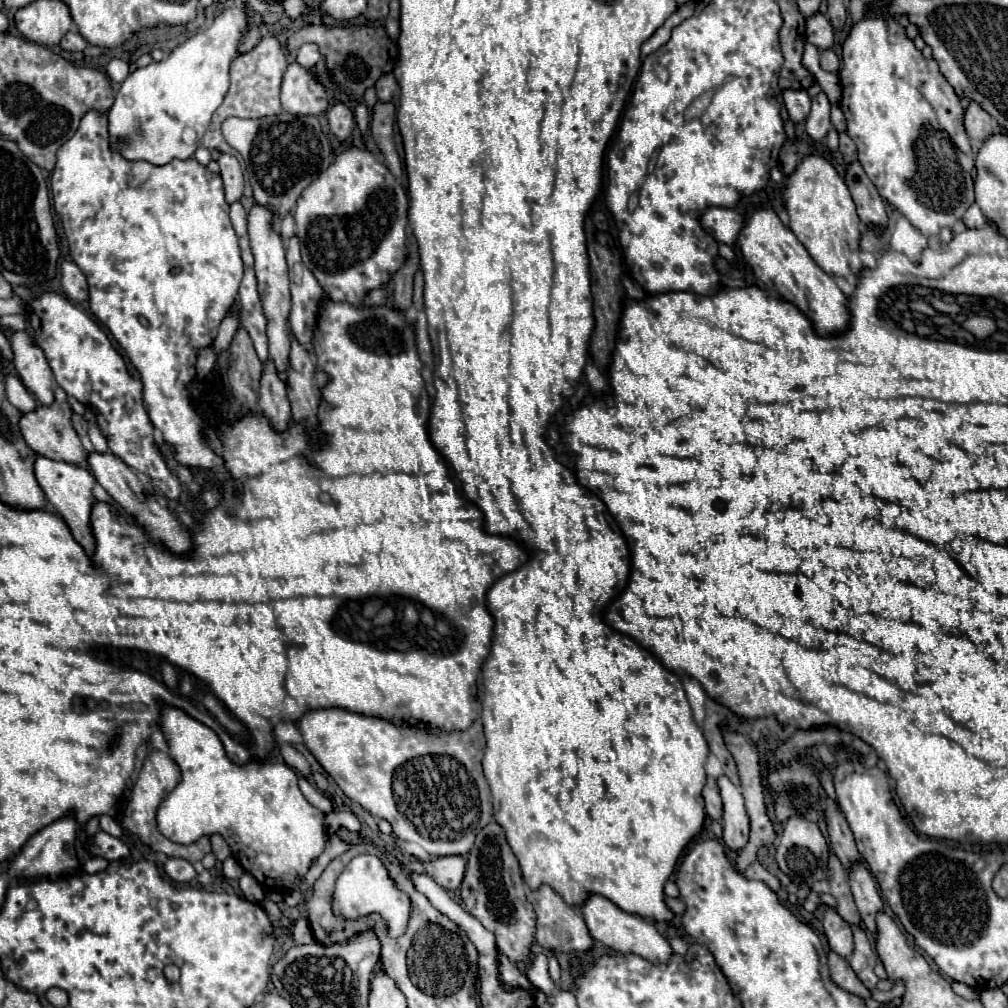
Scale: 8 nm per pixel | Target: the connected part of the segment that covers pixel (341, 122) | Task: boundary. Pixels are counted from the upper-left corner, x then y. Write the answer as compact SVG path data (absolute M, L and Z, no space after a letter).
M336 103L328 111L328 123L330 123L330 131L336 135L336 139L344 141L354 127L354 115L344 103Z

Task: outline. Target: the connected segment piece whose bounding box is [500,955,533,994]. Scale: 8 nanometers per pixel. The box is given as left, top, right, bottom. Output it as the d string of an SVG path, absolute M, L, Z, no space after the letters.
M500 955L500 981L504 981L506 987L516 987L520 985L522 989L533 994L533 987L525 975L522 975L504 955Z

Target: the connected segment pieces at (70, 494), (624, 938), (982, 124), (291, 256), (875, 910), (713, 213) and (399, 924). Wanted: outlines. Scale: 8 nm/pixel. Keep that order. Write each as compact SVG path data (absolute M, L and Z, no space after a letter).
M44 455L34 457L34 473L36 473L36 479L38 479L42 491L46 493L48 501L52 503L52 507L68 523L74 539L86 549L88 555L92 555L92 551L94 551L94 537L90 531L90 509L94 503L94 495L92 495L94 477L92 477L92 473L84 465L54 461L54 459L48 459Z
M590 895L580 911L584 913L584 921L586 921L592 937L596 941L604 943L606 947L610 947L614 951L620 951L620 953L640 955L640 957L652 961L654 965L666 965L672 959L672 947L670 947L668 939L662 933L658 933L658 929L652 923L622 911L612 901L608 901L606 897Z
M970 101L968 109L966 109L964 127L966 127L970 139L978 139L978 141L984 141L994 131L998 131L998 125L992 119L992 115L980 103L976 103L976 101Z
M296 235L288 239L286 245L286 261L290 269L290 293L292 293L292 309L290 309L290 329L296 339L310 349L312 331L318 319L318 309L322 303L322 287L318 285L314 273L302 263L300 257L300 241Z
M854 865L848 877L850 877L850 887L854 893L854 901L856 901L856 907L860 911L862 923L870 933L876 935L878 933L876 915L884 909L884 903L878 895L876 883L864 865Z
M708 207L700 215L700 223L702 223L702 229L710 233L716 241L732 245L734 241L728 241L728 239L738 237L738 231L742 229L742 215L736 215L728 207Z
M358 855L352 859L344 871L338 875L332 893L332 911L346 921L356 921L362 915L378 913L386 923L386 933L390 937L400 937L406 931L406 925L412 915L412 901L410 897L398 889L396 881L390 877L390 871L376 855Z

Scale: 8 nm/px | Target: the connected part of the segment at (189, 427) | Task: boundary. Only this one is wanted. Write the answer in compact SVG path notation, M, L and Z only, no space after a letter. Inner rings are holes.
M88 109L86 115L80 121L78 131L58 149L56 153L56 167L52 171L52 199L54 199L54 209L62 219L62 227L70 245L70 255L74 259L74 263L82 269L82 273L88 279L88 289L90 289L90 311L102 321L102 325L108 327L108 331L114 335L114 339L118 341L118 345L124 349L124 353L128 355L130 363L138 369L140 379L142 379L142 395L144 395L144 403L148 409L148 415L152 419L152 425L156 429L160 429L162 439L166 443L170 443L174 447L174 457L188 467L202 467L202 469L214 469L214 471L222 471L224 473L224 463L222 459L208 447L204 435L202 435L202 427L204 427L204 419L194 411L192 401L188 397L188 389L186 385L192 381L192 377L196 375L196 351L208 347L214 337L212 337L212 329L216 333L216 329L220 327L220 321L224 319L226 311L230 309L230 305L234 303L236 295L238 295L238 287L242 281L242 259L240 259L240 247L238 247L238 237L232 229L230 217L228 217L228 209L230 205L224 199L224 183L222 177L212 173L206 165L200 165L194 157L182 161L182 159L174 159L168 165L152 165L152 163L138 163L138 161L128 161L122 157L120 151L116 151L110 145L110 137L104 137L108 133L108 113L100 113L98 109ZM134 167L144 167L142 173L134 171Z

